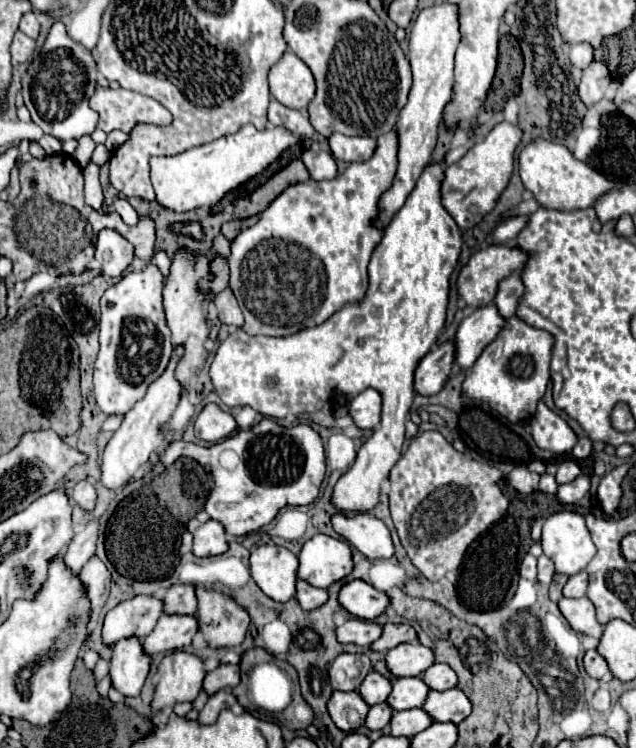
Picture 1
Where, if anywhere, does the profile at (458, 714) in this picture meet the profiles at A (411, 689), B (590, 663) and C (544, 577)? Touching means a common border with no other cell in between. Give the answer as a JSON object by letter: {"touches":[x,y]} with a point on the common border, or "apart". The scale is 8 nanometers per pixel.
{"A":{"touches":[426,698]},"B":"apart","C":"apart"}

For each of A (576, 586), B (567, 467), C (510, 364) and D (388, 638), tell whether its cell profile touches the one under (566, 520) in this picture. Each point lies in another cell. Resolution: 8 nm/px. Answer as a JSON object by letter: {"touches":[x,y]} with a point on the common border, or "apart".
{"A":{"touches":[576,573]},"B":"apart","C":"apart","D":"apart"}

